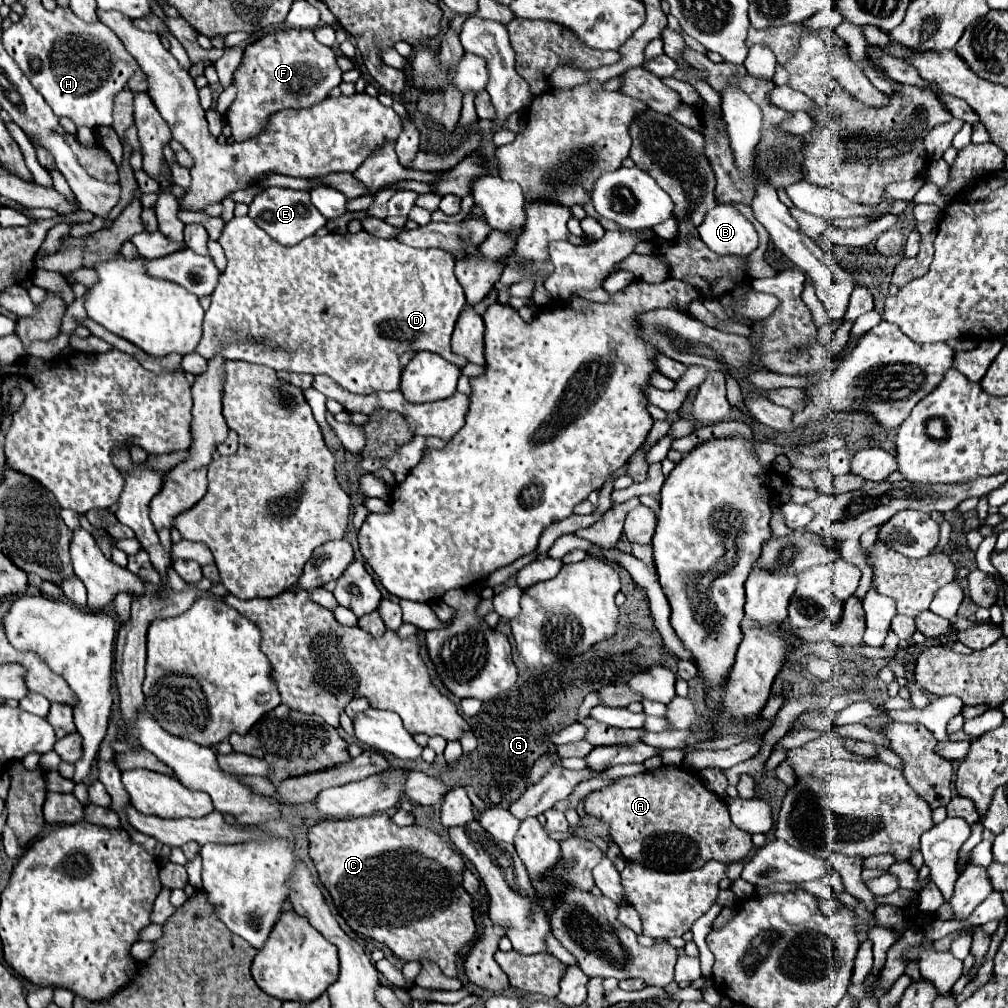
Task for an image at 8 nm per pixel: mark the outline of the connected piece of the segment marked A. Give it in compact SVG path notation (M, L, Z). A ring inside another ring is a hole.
M661 766L657 770L639 774L639 776L619 778L615 784L587 794L585 810L605 820L611 826L611 838L617 842L617 846L621 848L621 854L625 854L627 860L639 862L651 870L661 870L661 872L695 870L709 860L731 864L747 858L747 854L753 848L751 834L745 830L739 830L731 822L727 804L721 802L721 798L717 798L711 790L705 788L705 782L699 772L687 770L687 768Z

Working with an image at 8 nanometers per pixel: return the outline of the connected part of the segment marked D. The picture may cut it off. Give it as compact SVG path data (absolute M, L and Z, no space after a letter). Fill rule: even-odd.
M249 216L233 218L231 222L227 222L223 236L219 238L219 244L223 246L225 256L227 256L227 270L221 274L219 286L211 294L211 306L205 312L207 320L203 322L203 338L197 346L197 352L205 358L213 358L215 354L221 354L229 360L245 360L251 364L269 366L273 370L291 370L291 372L303 372L303 374L327 374L339 386L343 386L345 390L355 392L355 394L373 394L373 392L381 392L381 390L399 388L399 378L401 378L399 356L407 350L415 350L415 352L429 350L429 352L437 352L447 362L453 362L457 366L467 364L467 360L463 356L453 354L449 348L453 326L461 314L461 308L465 306L465 294L463 294L463 288L459 286L455 274L453 274L455 260L445 250L435 250L435 248L419 250L419 248L405 246L397 240L383 240L383 238L371 236L367 232L343 234L343 236L341 234L327 234L323 238L309 236L295 246L283 246L283 244L275 242L271 236L267 236Z

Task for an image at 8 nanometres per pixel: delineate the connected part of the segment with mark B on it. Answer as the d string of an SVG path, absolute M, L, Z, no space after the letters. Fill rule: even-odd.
M727 204L709 210L697 230L707 248L715 254L749 256L759 242L753 224Z

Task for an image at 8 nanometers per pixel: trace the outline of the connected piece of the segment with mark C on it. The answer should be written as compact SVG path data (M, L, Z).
M387 814L317 822L309 828L309 842L309 856L319 880L353 932L385 944L405 962L429 958L445 976L457 976L457 952L475 936L473 900L461 884L465 862L457 850L451 850L445 840L425 826L395 826Z

